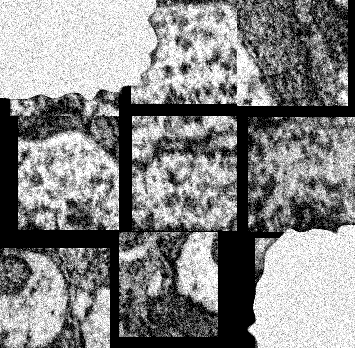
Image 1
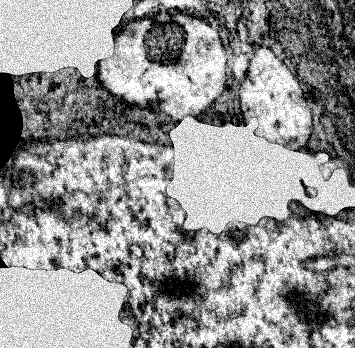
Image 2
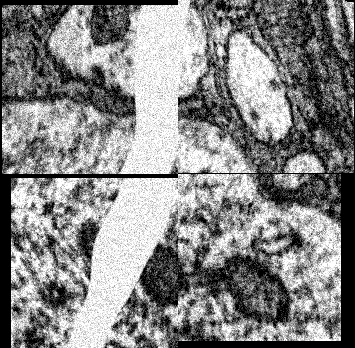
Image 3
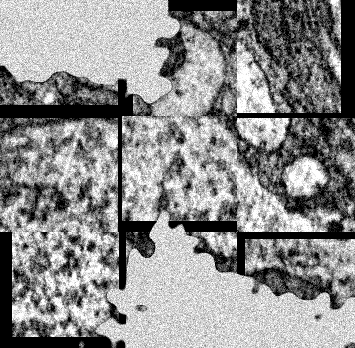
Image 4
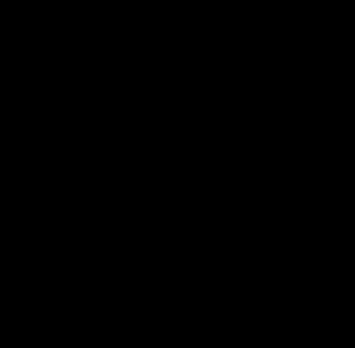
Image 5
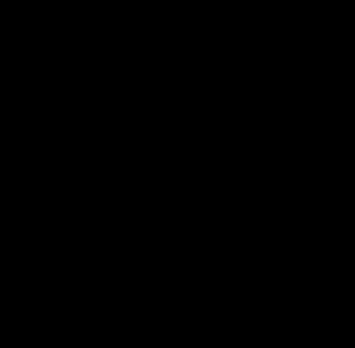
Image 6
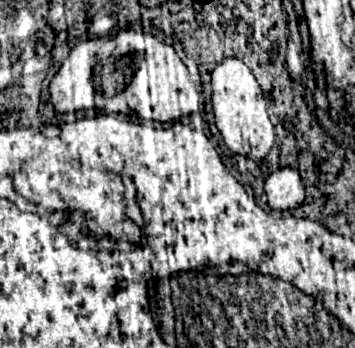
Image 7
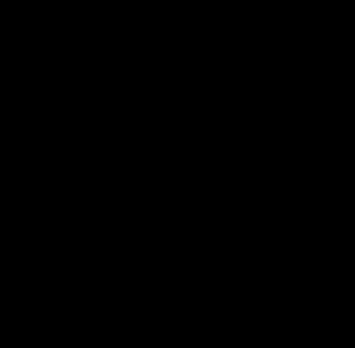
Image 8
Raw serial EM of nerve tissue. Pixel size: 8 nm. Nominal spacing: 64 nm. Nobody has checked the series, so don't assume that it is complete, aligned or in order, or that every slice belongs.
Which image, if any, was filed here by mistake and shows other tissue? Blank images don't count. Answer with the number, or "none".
none

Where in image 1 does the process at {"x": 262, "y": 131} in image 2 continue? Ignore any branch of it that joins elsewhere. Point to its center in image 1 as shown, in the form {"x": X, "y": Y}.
{"x": 237, "y": 95}

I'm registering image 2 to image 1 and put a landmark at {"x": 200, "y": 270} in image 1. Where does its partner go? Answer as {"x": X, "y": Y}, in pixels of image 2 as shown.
{"x": 133, "y": 63}

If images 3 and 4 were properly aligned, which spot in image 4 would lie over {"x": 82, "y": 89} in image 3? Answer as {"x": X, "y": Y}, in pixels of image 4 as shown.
{"x": 112, "y": 98}

